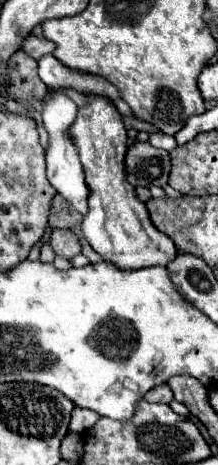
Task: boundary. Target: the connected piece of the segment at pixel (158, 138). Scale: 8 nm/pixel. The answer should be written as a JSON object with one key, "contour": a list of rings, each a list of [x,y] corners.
{"contour":[[[151,133],[151,137],[149,137],[149,143],[151,143],[153,147],[165,149],[165,151],[173,151],[173,149],[177,147],[177,141],[175,141],[175,137],[161,135],[161,133]]]}

